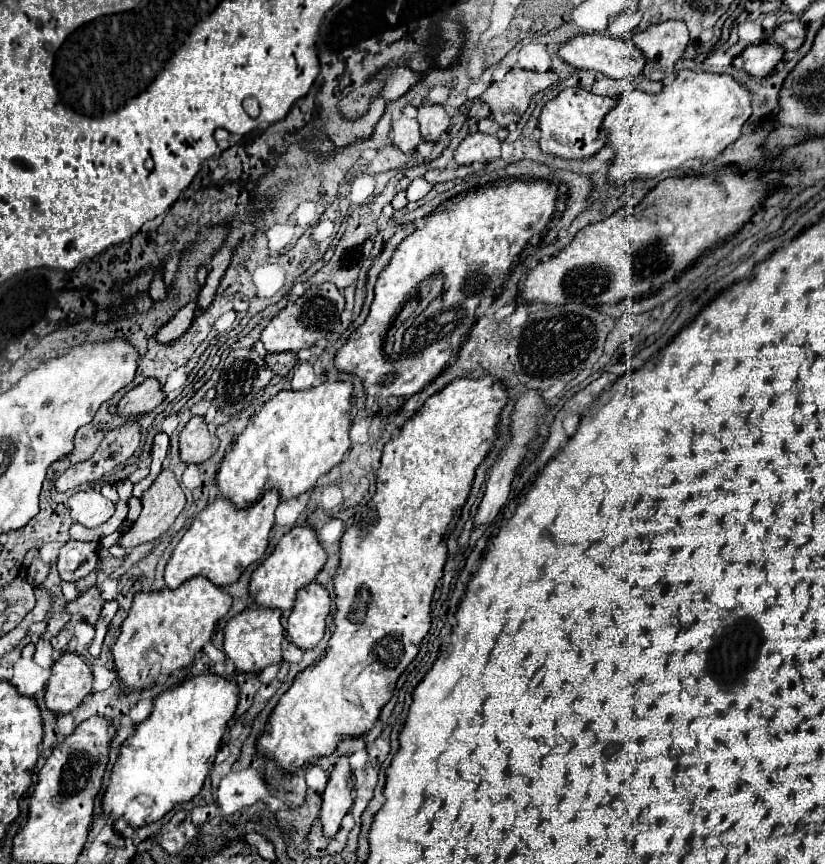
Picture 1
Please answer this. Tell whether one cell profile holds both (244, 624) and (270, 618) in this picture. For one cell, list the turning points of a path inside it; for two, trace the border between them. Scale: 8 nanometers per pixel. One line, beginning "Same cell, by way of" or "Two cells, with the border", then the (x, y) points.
Same cell, by way of (241, 619)

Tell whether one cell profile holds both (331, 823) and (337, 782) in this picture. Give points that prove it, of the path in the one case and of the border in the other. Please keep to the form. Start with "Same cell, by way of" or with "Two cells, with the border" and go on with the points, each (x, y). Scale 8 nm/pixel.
Same cell, by way of (332, 817)

